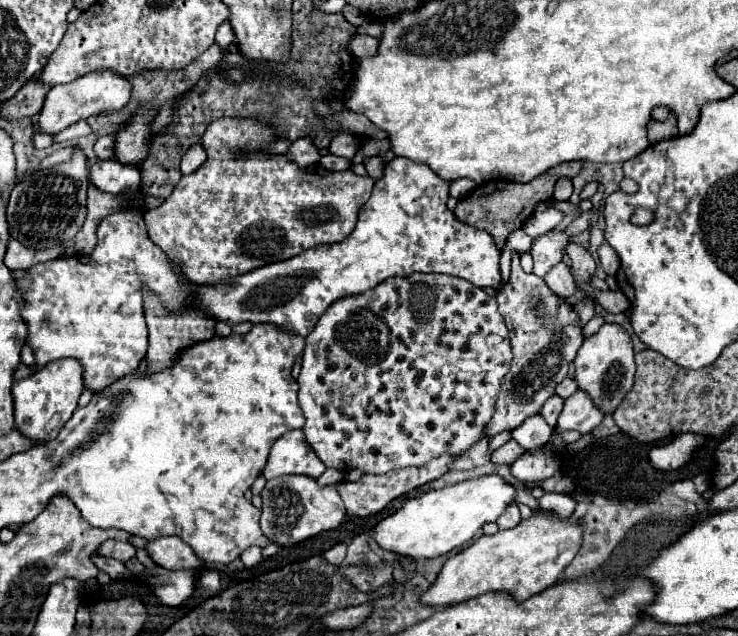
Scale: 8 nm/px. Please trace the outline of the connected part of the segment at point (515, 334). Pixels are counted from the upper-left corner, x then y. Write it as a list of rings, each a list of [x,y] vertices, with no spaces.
[[[513,257],[511,261],[511,275],[507,283],[501,283],[499,291],[497,291],[497,303],[499,303],[499,311],[505,317],[505,323],[509,325],[509,337],[511,337],[511,345],[513,345],[513,363],[509,373],[505,375],[503,383],[501,383],[501,393],[495,405],[495,415],[491,419],[491,423],[487,425],[487,437],[493,437],[505,429],[515,429],[519,427],[527,417],[535,415],[541,411],[543,403],[553,395],[553,389],[557,387],[557,383],[567,375],[569,365],[573,363],[573,359],[577,357],[577,351],[583,343],[583,329],[581,329],[581,319],[579,315],[573,311],[573,307],[569,305],[567,299],[557,297],[547,285],[543,277],[537,275],[527,275],[521,265],[519,259]]]

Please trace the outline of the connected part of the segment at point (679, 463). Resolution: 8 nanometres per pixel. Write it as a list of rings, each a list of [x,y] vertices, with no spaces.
[[[681,433],[671,443],[661,445],[661,447],[653,447],[649,451],[649,461],[655,469],[661,469],[661,471],[679,469],[691,459],[691,453],[695,449],[699,449],[703,445],[703,441],[705,441],[703,435]]]

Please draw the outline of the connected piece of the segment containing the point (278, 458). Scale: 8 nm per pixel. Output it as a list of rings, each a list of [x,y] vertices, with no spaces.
[[[289,431],[285,433],[271,449],[267,465],[265,465],[265,479],[275,479],[281,475],[309,475],[317,479],[325,471],[325,463],[315,455],[309,447],[303,431]]]

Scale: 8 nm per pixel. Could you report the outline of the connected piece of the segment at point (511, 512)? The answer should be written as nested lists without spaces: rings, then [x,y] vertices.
[[[515,503],[509,505],[509,509],[495,521],[499,525],[499,529],[509,529],[509,527],[515,527],[517,523],[521,521],[521,515],[519,515],[519,507]]]

